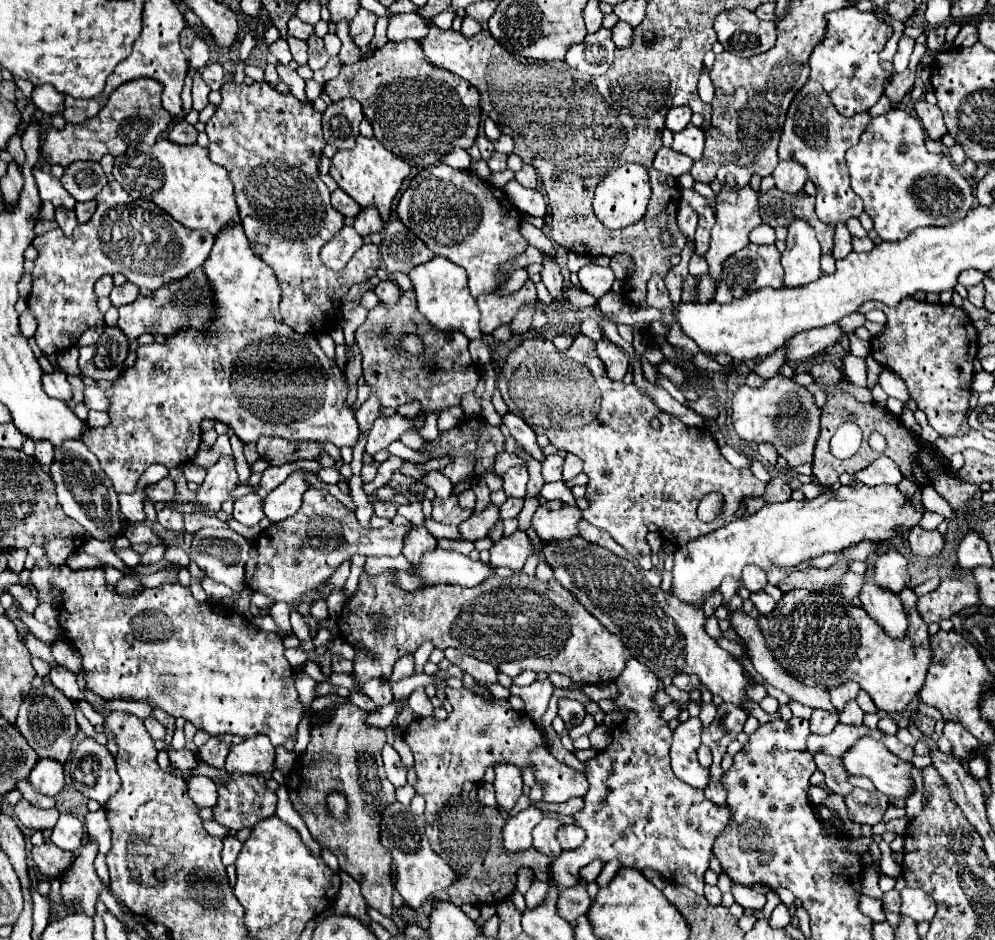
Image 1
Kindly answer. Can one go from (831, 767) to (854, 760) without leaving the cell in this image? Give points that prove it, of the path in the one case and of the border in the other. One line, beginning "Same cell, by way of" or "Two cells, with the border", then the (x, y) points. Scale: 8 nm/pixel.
Two cells, with the border (841, 758), (844, 767), (848, 770), (848, 773), (851, 773), (855, 776), (867, 777), (875, 785), (875, 790)

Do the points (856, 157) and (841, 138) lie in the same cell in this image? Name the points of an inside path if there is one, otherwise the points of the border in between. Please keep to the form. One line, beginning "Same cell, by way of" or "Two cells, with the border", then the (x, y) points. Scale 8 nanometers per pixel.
Two cells, with the border (863, 211), (863, 201), (850, 187), (850, 176), (845, 156), (848, 149), (858, 144), (862, 133), (873, 119)

